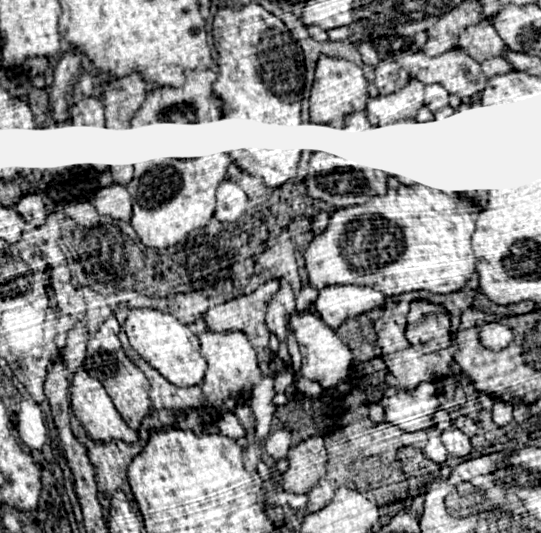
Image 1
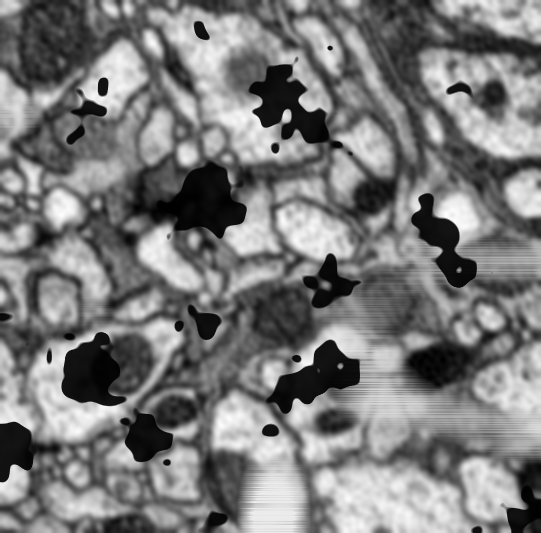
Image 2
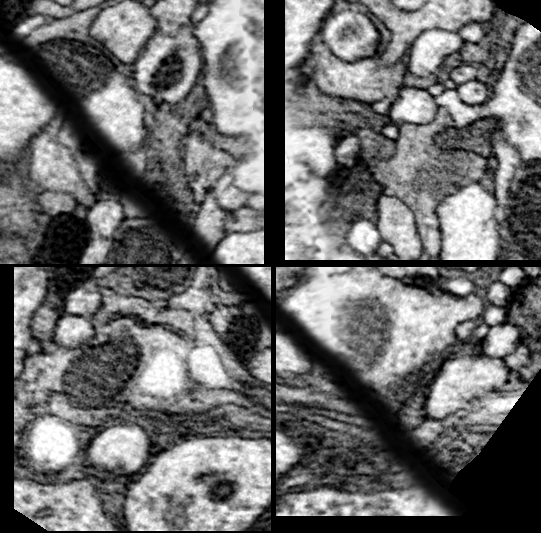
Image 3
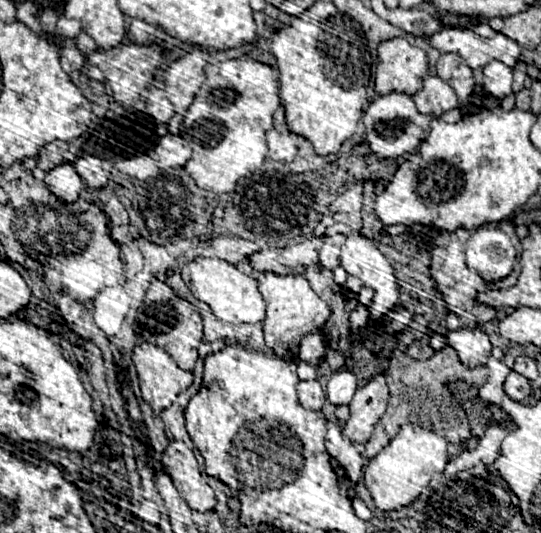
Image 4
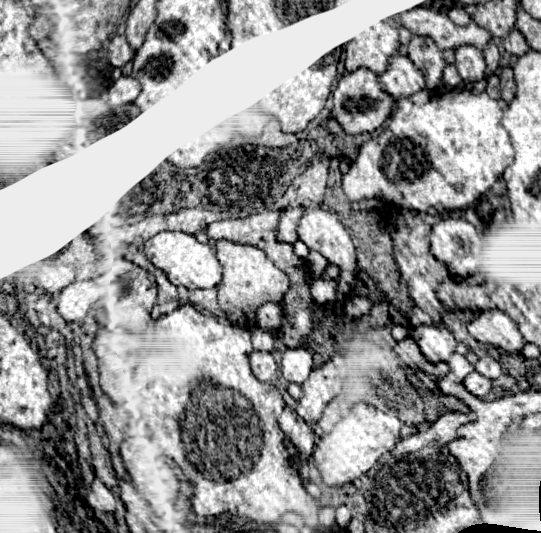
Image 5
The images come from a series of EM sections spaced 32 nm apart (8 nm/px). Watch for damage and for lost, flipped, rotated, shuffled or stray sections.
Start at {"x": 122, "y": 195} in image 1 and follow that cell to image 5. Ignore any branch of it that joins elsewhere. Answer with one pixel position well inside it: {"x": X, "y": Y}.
{"x": 124, "y": 91}

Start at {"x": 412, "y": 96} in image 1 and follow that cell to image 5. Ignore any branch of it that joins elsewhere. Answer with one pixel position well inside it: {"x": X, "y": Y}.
{"x": 401, "y": 80}

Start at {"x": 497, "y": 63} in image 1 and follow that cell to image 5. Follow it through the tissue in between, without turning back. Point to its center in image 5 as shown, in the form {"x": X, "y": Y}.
{"x": 515, "y": 44}

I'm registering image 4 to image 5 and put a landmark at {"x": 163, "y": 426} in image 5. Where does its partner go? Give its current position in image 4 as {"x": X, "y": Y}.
{"x": 210, "y": 452}

